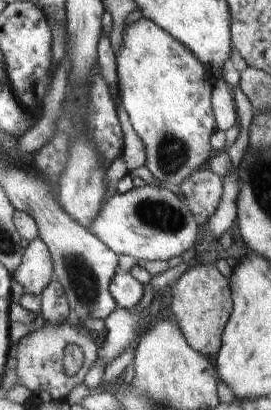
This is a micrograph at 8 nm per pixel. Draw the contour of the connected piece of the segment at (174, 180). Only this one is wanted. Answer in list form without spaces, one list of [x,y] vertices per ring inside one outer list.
[[[145,17],[133,24],[126,24],[121,50],[116,54],[116,65],[121,104],[145,146],[144,165],[157,182],[159,180],[160,184],[176,190],[211,156],[209,136],[215,130],[215,118],[211,112],[211,90],[214,90],[211,74],[207,74],[205,66],[195,58],[190,48]]]

